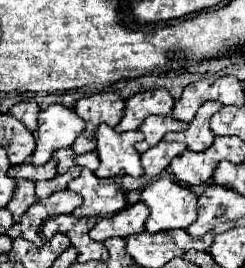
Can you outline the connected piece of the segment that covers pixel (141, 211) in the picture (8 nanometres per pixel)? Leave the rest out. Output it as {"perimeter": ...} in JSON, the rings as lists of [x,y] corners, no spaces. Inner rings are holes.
{"perimeter":[[[136,202],[132,206],[126,206],[122,212],[110,216],[110,218],[104,218],[100,220],[92,230],[90,230],[90,236],[96,240],[96,242],[104,242],[108,238],[114,238],[114,236],[130,236],[130,234],[138,234],[138,232],[144,232],[144,222],[146,222],[146,216],[148,216],[148,208],[146,204],[142,202]]]}

